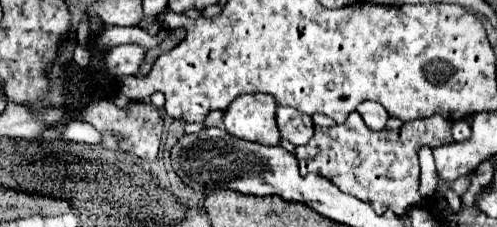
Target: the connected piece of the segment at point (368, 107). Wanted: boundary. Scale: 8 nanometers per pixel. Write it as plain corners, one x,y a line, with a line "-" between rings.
361,102
357,106
357,112
363,116
365,124
371,130
383,130
385,128
385,122
389,120
387,110
381,104
377,104
377,102

